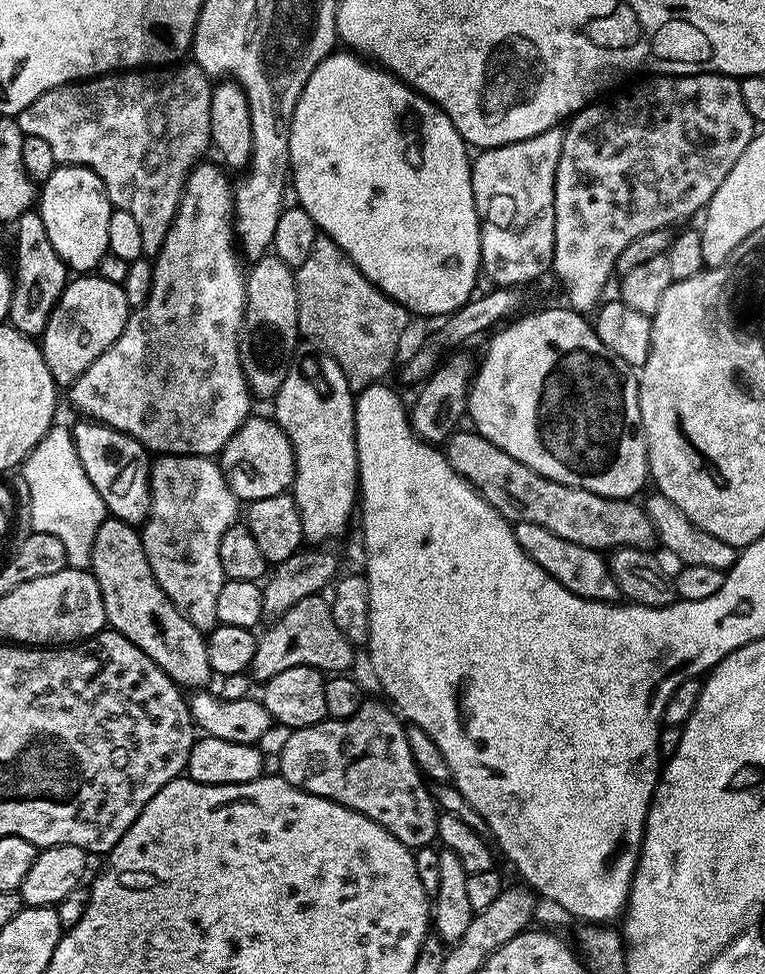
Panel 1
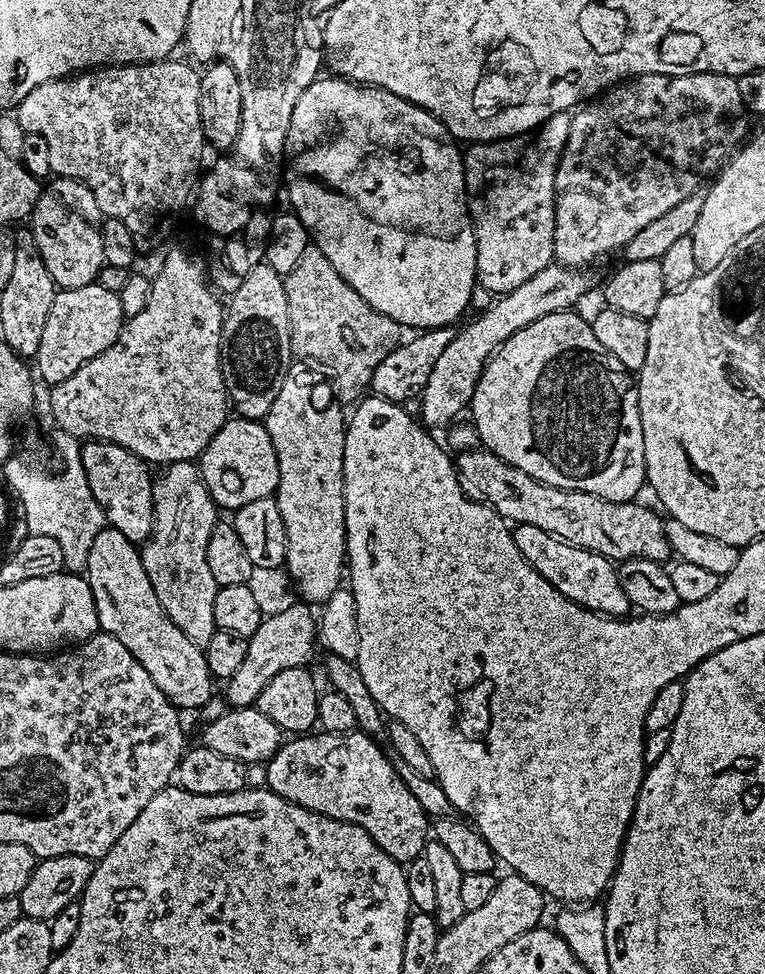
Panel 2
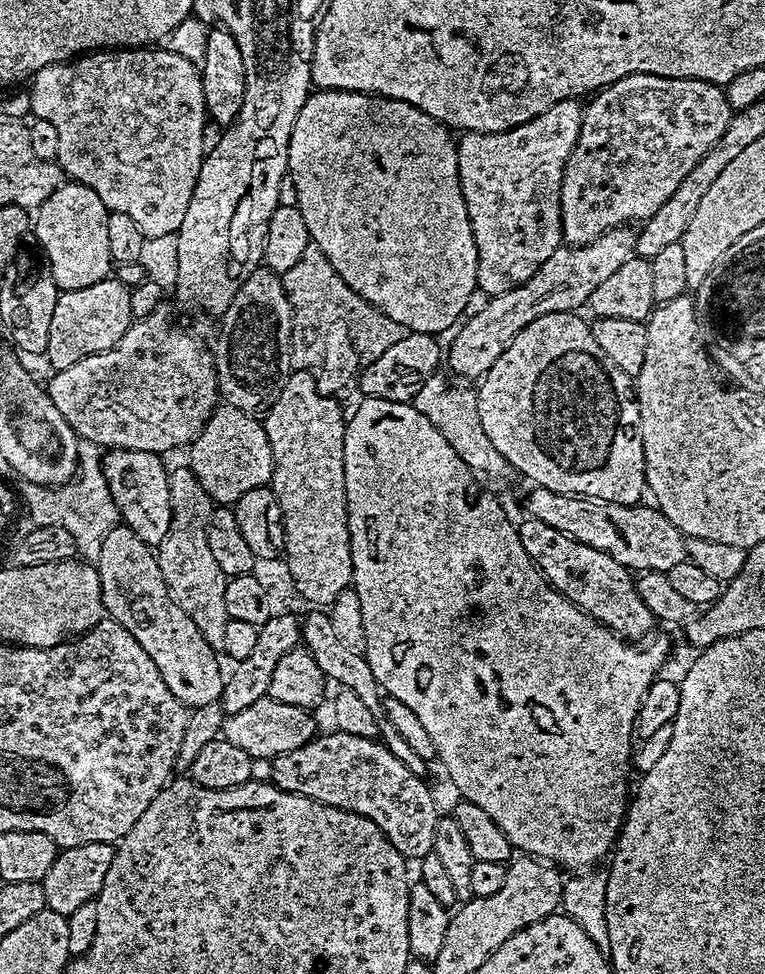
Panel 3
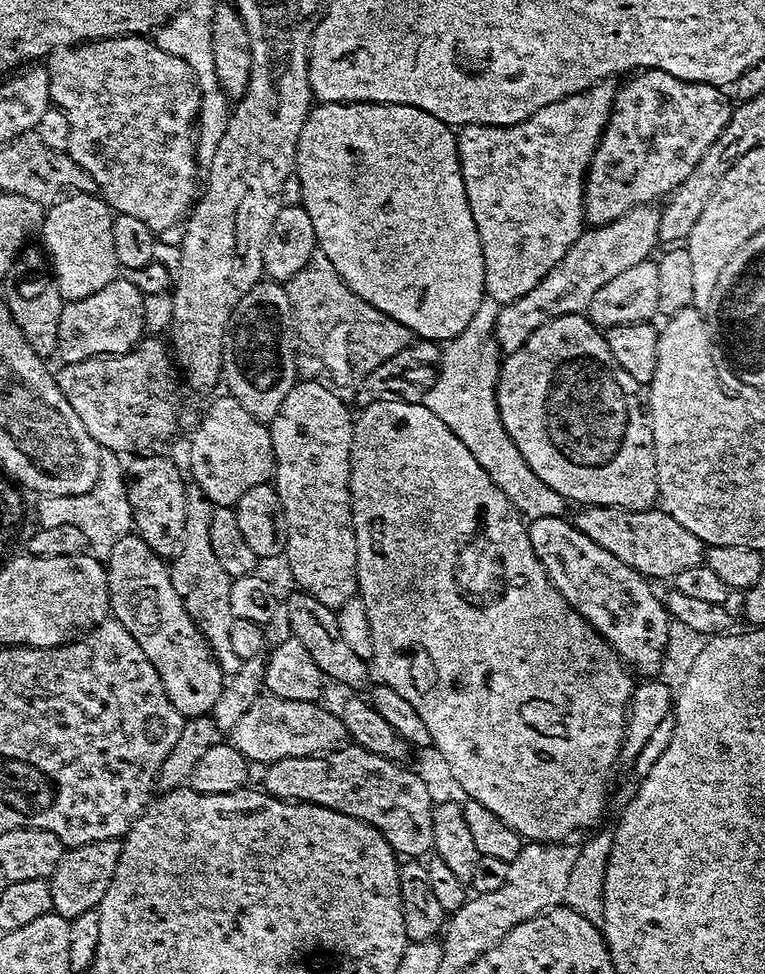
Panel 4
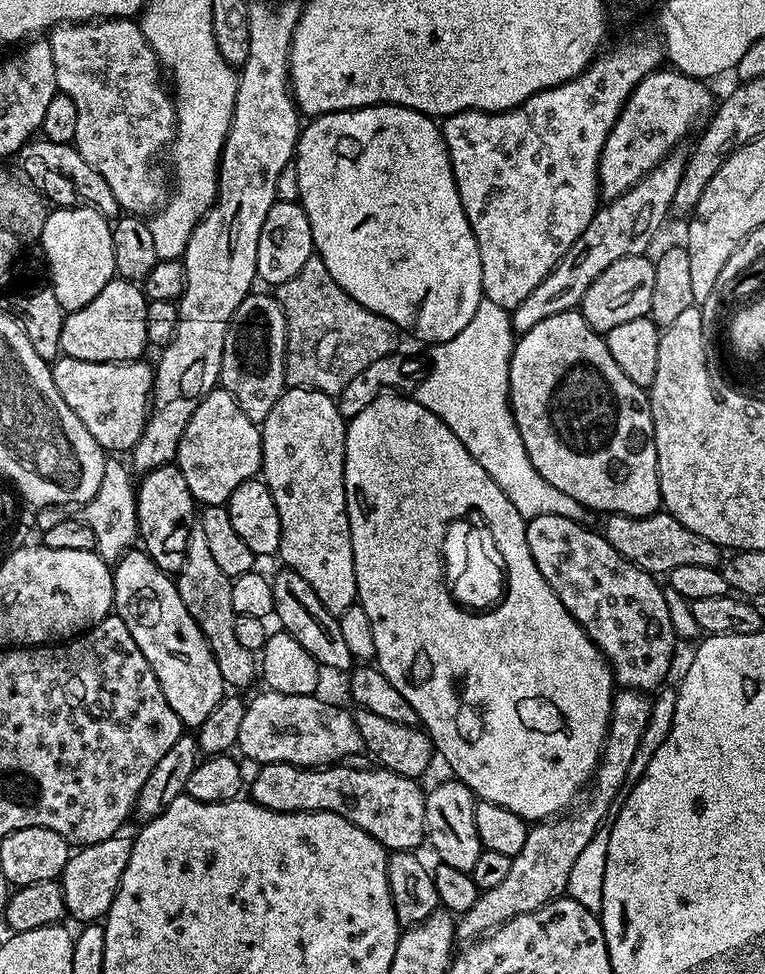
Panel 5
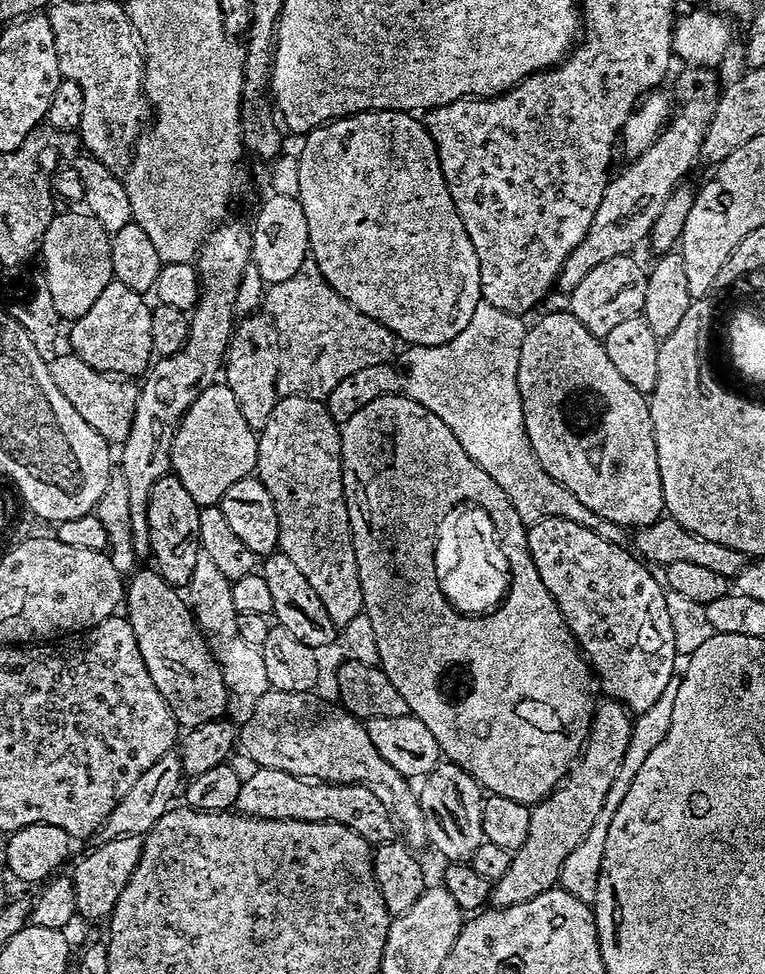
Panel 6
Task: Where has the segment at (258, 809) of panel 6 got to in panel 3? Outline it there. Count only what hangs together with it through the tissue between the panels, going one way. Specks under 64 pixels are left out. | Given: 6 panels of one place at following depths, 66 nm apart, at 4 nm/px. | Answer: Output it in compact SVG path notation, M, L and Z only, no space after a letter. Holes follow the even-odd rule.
M331 730L323 736L317 734L306 746L298 750L290 750L281 756L272 757L273 778L271 783L283 792L305 796L317 800L338 810L353 812L364 816L382 830L382 834L401 854L412 862L419 862L425 856L433 855L435 846L435 828L438 813L423 775L416 775L406 768L402 761L387 749L387 746L376 738L362 738L354 734L346 734L339 730Z

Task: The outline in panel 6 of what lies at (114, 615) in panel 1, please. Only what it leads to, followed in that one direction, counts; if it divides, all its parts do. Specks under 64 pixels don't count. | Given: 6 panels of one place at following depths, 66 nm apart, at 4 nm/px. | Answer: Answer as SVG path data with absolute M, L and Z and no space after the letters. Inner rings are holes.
M155 570L140 572L126 584L126 618L138 638L138 650L158 686L158 694L176 715L177 725L197 728L225 715L230 697L219 666L208 649L204 636L185 597Z

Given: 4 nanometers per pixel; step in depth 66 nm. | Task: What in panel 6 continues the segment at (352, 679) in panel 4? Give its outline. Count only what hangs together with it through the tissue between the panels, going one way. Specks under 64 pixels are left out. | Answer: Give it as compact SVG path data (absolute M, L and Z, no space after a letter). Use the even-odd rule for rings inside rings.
M281 550L273 552L263 559L260 566L261 576L266 580L269 593L273 597L271 613L277 625L294 635L300 642L305 642L311 648L320 650L322 646L330 645L338 638L338 626L330 618L321 598L310 581L301 573L300 569L290 561Z

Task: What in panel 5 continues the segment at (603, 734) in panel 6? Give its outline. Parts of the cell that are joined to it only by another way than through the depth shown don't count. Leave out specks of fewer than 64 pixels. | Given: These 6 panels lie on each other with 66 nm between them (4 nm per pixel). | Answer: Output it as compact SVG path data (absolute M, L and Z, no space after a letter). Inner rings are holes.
M620 688L613 695L612 721L608 724L608 736L604 739L600 763L597 764L587 789L588 797L587 792L583 797L584 804L577 803L567 814L533 823L529 827L526 846L522 846L522 850L518 850L518 854L512 857L510 875L499 886L494 886L494 890L480 892L474 906L470 906L470 910L463 912L456 920L457 941L475 942L499 928L507 920L538 910L543 904L548 904L567 893L570 870L574 867L578 854L582 854L582 849L605 823L604 815L613 811L622 789L628 784L630 762L634 762L634 754L638 754L642 734L650 722L652 701L653 697L647 691L634 688Z

